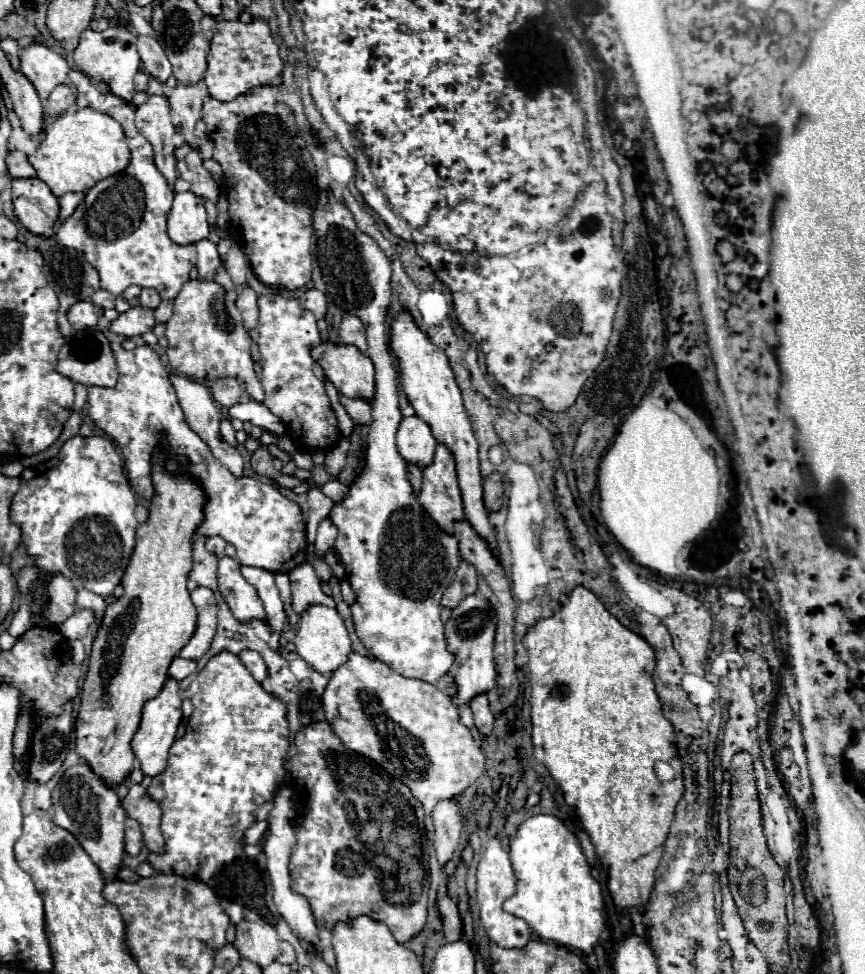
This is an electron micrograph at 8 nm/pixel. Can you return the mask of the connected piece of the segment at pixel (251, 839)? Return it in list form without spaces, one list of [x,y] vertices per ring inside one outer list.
[[[265,820],[256,822],[252,827],[248,828],[244,833],[244,844],[256,844],[261,842],[265,831],[267,830],[267,822]]]

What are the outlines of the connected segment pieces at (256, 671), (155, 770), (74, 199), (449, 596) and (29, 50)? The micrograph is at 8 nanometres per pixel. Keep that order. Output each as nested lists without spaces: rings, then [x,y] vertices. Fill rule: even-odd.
[[[243,650],[243,652],[239,654],[239,660],[243,662],[243,666],[251,672],[251,676],[253,676],[257,682],[263,682],[263,680],[269,676],[267,664],[265,664],[265,660],[263,660],[257,652]]]
[[[169,678],[167,684],[163,686],[163,690],[159,692],[159,696],[155,696],[153,700],[145,702],[143,706],[143,716],[141,716],[141,724],[139,724],[139,730],[137,734],[133,736],[131,740],[131,746],[133,746],[133,754],[137,756],[139,764],[141,764],[141,770],[147,774],[147,776],[157,776],[165,770],[165,764],[167,764],[167,754],[169,754],[169,748],[173,746],[175,742],[175,736],[177,736],[177,728],[181,724],[181,692],[179,692],[179,682],[175,678]]]
[[[71,192],[71,194],[65,194],[59,198],[59,206],[61,206],[61,212],[59,212],[59,222],[63,222],[65,218],[69,218],[75,208],[83,202],[85,194],[83,192]]]
[[[453,582],[453,584],[445,590],[441,604],[447,606],[447,608],[455,608],[463,598],[465,598],[465,594],[463,594],[463,586],[461,586],[459,582]]]
[[[33,42],[21,50],[19,70],[31,80],[39,98],[45,100],[57,84],[67,82],[69,66],[65,58],[55,50]]]

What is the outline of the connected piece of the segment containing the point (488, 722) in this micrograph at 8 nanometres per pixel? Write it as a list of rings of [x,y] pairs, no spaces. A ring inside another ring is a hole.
[[[477,694],[473,700],[471,700],[471,710],[473,710],[473,716],[475,716],[475,726],[479,728],[479,732],[483,736],[491,734],[491,728],[493,728],[493,712],[489,708],[489,700],[485,694]]]

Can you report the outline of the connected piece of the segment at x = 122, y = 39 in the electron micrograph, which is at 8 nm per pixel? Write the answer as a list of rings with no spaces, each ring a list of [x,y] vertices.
[[[121,26],[107,28],[103,32],[85,30],[81,34],[79,46],[73,52],[73,60],[75,60],[77,68],[83,70],[87,76],[91,76],[91,78],[107,84],[115,96],[123,98],[125,102],[131,102],[133,96],[135,96],[133,76],[141,68],[141,60],[139,60],[137,44],[135,42],[137,42],[137,36],[133,32],[129,32],[127,28],[121,28]]]

